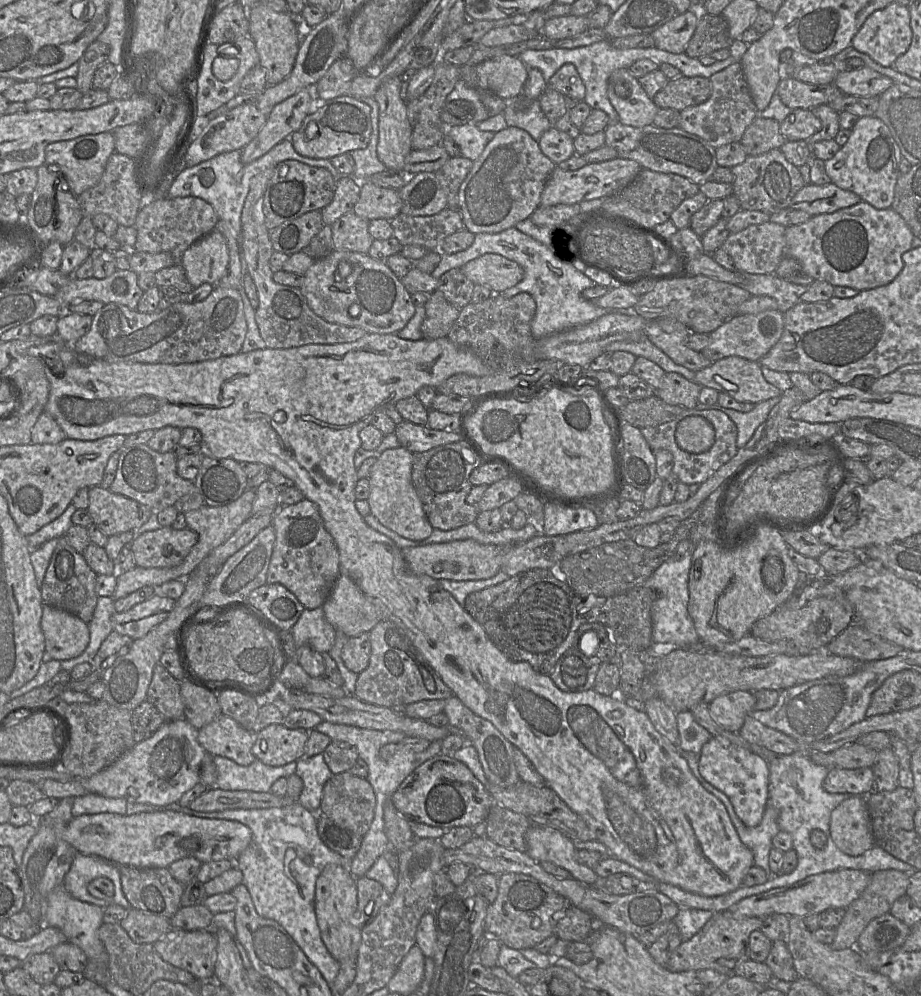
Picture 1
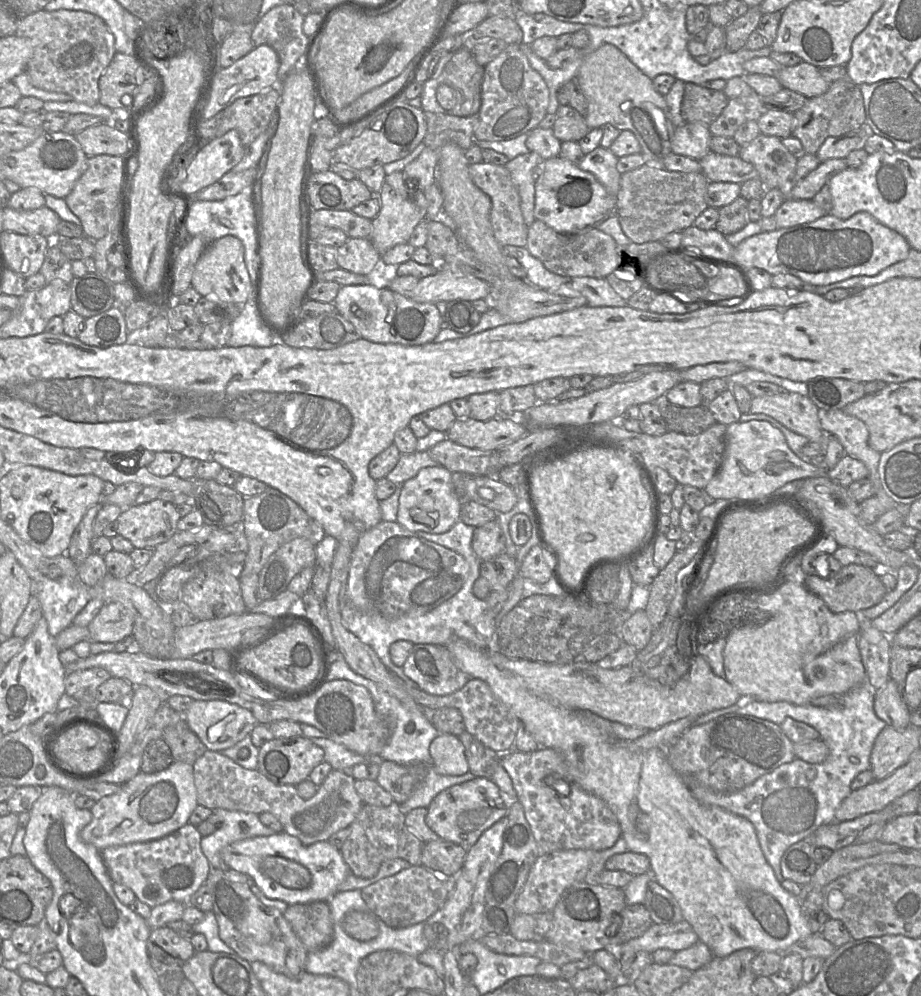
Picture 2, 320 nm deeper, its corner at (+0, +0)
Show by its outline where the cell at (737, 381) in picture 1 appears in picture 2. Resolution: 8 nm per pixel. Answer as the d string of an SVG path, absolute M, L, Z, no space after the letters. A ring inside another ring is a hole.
M787 390L776 395L752 397L750 407L751 414L768 415L792 432L806 437L809 442L823 444L825 433L818 411L808 396Z

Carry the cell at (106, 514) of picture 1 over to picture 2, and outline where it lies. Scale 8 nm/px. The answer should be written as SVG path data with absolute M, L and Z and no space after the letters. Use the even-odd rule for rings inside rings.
M155 499L124 508L115 524L118 535L129 540L135 548L154 549L178 531L180 518L173 503Z

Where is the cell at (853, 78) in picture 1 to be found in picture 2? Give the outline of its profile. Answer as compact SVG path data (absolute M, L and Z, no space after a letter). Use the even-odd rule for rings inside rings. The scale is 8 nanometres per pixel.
M804 61L795 66L783 66L776 78L784 89L800 93L807 99L824 94L831 84L821 76L819 68Z

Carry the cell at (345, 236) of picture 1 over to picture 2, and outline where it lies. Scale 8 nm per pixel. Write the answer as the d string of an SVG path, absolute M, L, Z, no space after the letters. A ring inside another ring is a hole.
M348 238L336 251L339 268L361 275L368 275L380 265L380 258L370 238Z

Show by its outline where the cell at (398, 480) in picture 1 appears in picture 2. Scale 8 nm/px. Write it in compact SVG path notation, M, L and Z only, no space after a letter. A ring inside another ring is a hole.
M442 466L422 468L415 477L401 485L396 522L411 532L443 534L458 520L462 502L452 481L452 473Z

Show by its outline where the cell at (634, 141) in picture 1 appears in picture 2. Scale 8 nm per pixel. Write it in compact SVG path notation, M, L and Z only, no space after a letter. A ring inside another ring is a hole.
M710 151L699 160L701 172L709 182L743 182L758 178L755 167L739 156L726 156Z

